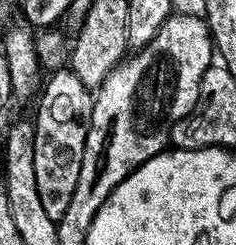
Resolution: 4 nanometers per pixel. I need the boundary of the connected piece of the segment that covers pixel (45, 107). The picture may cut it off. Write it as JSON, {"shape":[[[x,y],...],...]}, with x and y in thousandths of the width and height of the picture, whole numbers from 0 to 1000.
{"shape":[[[254,278],[212,306],[216,318],[178,339],[161,388],[165,437],[148,449],[140,510],[148,522],[148,600],[140,604],[140,690],[157,702],[157,800],[174,800],[174,833],[208,878],[208,898],[233,910],[275,882],[292,849],[292,816],[309,816],[309,767],[326,767],[326,714],[343,702],[343,653],[360,637],[360,571],[386,502],[386,441],[394,429],[390,371],[292,278]]]}

